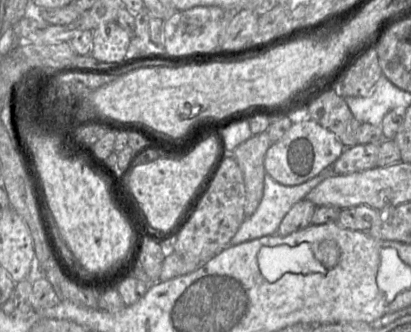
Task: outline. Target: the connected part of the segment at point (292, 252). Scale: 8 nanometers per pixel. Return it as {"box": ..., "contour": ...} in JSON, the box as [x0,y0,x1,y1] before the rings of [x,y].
{"box":[257,244,327,283],"contour":[[[278,244],[274,247],[263,246],[257,255],[258,267],[264,278],[270,283],[279,280],[286,273],[325,274],[327,269],[315,258],[311,244]]]}

